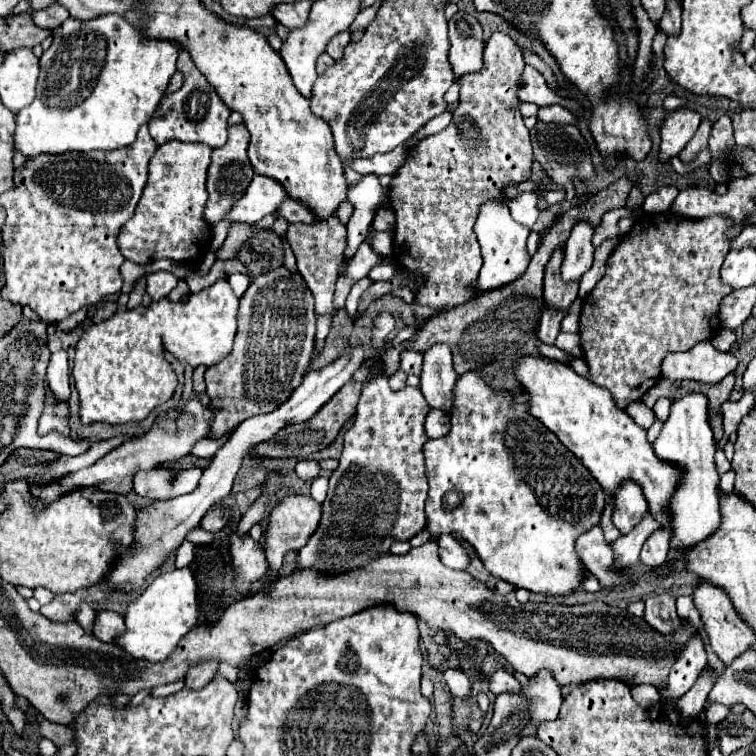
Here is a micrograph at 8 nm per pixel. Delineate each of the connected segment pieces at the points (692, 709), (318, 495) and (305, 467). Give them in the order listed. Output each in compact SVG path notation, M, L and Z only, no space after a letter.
M702 672L698 676L696 684L678 700L676 708L680 712L684 712L684 716L696 716L698 712L702 712L712 686L714 686L714 676L708 674L708 672Z
M316 478L312 482L312 498L322 504L326 500L326 492L328 492L328 480L326 478Z
M302 460L296 464L296 474L302 476L302 480L314 480L320 472L320 466L318 462L312 462L312 460Z

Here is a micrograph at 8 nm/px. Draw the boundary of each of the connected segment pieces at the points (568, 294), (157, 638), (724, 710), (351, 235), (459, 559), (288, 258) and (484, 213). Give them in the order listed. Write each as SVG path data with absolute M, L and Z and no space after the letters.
M558 246L552 256L550 262L546 264L546 272L544 272L544 300L550 306L556 306L560 310L566 310L578 296L578 284L566 284L560 276L560 266L562 266L562 246Z
M190 568L172 570L160 574L136 600L128 604L124 614L126 630L118 636L116 644L134 658L144 658L150 662L166 660L166 656L178 646L180 638L196 624L198 606L196 606L196 582Z
M712 704L710 705L706 711L706 722L712 724L718 724L725 717L732 714L742 713L746 707L743 704L736 704L732 706L725 706L721 704Z
M374 174L362 176L362 180L348 190L348 200L350 200L354 212L352 212L350 220L346 222L348 236L346 236L346 252L344 252L340 276L342 276L342 272L346 272L346 264L350 262L350 258L362 244L362 240L366 240L374 214L376 214L376 208L380 208L380 204L384 202L384 194L382 194L378 176L374 176Z
M442 534L438 538L438 546L440 546L440 560L444 566L452 568L452 570L466 570L470 556L464 550L464 546L456 540L456 536L452 534Z
M285 234L281 237L284 248L284 266L292 273L298 272L296 265L296 258L293 252L290 250L290 246L287 243Z
M496 200L486 202L480 210L474 232L478 236L482 260L484 260L482 270L480 270L480 278L478 278L480 290L502 288L526 272L528 262L530 262L530 254L526 250L526 238L530 234L530 228L522 228L522 224L514 222L506 204L496 202Z

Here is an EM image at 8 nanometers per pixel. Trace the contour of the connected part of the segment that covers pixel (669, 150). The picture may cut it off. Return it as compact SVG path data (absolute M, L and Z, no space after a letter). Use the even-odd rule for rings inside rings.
M680 108L664 120L662 130L660 130L660 134L662 134L662 144L660 144L660 152L658 152L660 162L668 162L670 158L678 156L684 150L688 140L698 130L700 118L702 116L698 112Z

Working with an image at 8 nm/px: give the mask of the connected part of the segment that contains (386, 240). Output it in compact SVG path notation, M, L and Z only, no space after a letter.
M374 230L370 236L370 242L378 254L384 254L384 256L392 254L392 232L376 232Z

